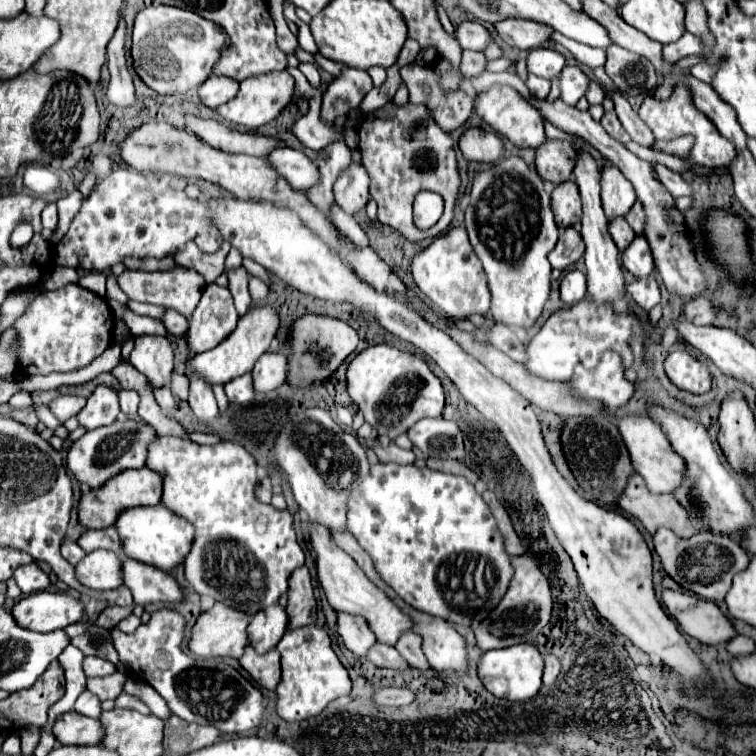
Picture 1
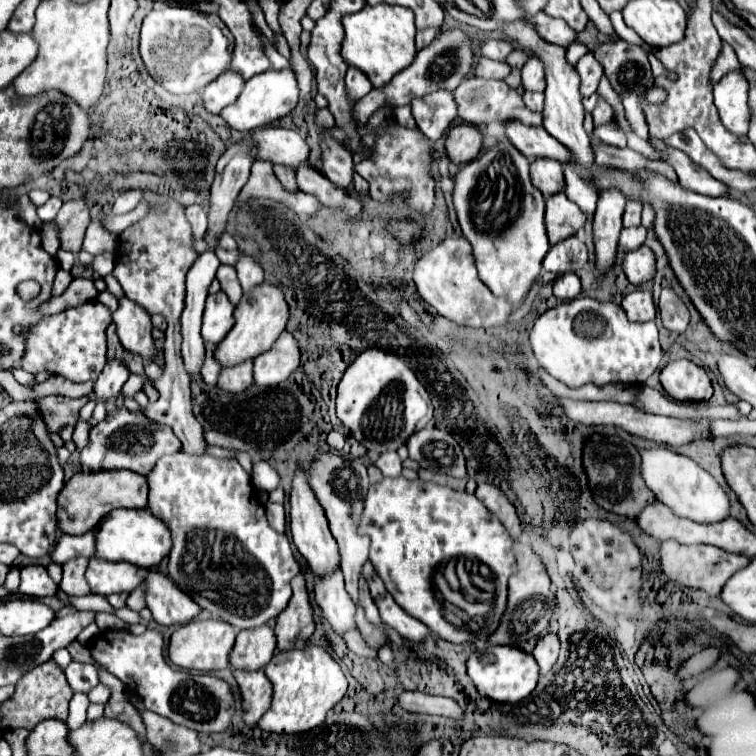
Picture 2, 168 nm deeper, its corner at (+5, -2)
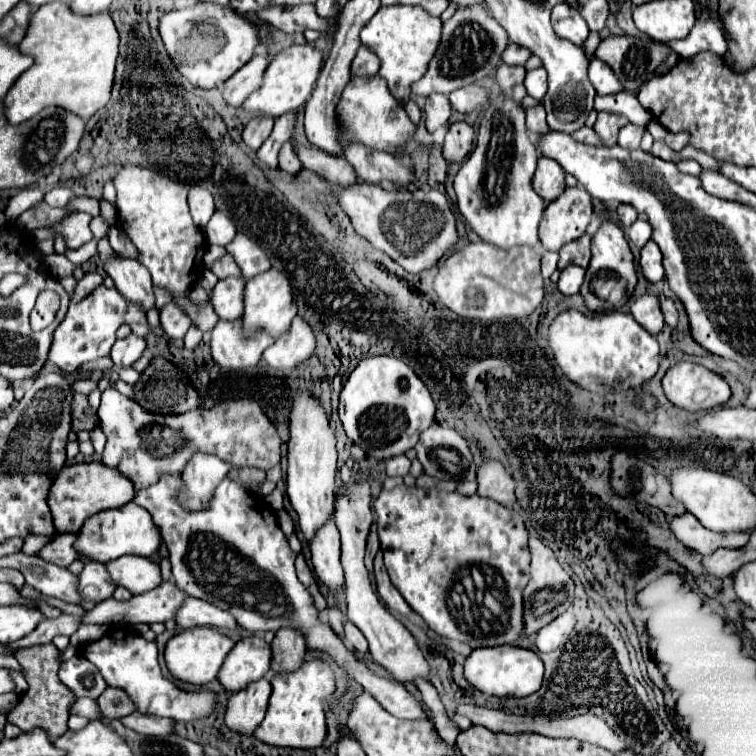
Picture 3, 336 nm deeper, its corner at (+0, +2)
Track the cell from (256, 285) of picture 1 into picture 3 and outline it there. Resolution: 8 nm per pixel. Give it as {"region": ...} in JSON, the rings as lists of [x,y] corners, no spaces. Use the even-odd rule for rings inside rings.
{"region":[[[238,233],[234,237],[234,241],[230,245],[226,245],[226,251],[234,257],[234,261],[238,263],[238,267],[242,269],[246,279],[270,269],[270,261],[268,261],[266,253],[252,239],[248,239],[242,233]]]}

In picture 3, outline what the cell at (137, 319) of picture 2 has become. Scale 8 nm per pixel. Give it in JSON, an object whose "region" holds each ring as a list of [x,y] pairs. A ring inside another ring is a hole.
{"region":[[[116,257],[116,259],[110,259],[104,269],[116,283],[116,289],[120,291],[120,295],[128,303],[136,305],[144,313],[156,307],[152,279],[150,279],[148,269],[144,269],[144,265],[140,265],[134,259]]]}

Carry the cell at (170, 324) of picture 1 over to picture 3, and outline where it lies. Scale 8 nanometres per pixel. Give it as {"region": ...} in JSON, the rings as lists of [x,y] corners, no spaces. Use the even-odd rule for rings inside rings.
{"region":[[[164,305],[160,309],[160,319],[162,319],[162,329],[166,331],[168,337],[172,339],[184,339],[188,327],[190,327],[190,317],[180,313],[176,305]]]}

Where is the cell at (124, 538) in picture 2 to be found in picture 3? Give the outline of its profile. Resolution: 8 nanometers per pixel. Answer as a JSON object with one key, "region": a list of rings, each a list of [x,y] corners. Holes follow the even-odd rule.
{"region":[[[128,503],[118,509],[106,509],[104,513],[90,517],[80,529],[78,537],[80,541],[76,541],[76,549],[80,549],[80,553],[84,553],[86,559],[94,559],[100,563],[118,559],[122,555],[150,557],[152,553],[158,551],[160,541],[162,541],[160,529],[154,525],[152,515],[134,503]]]}

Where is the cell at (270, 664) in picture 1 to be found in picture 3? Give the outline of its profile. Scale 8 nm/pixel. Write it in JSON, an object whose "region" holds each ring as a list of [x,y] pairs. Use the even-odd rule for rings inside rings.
{"region":[[[266,677],[246,685],[228,697],[226,725],[238,733],[254,733],[262,723],[270,699],[270,681]]]}

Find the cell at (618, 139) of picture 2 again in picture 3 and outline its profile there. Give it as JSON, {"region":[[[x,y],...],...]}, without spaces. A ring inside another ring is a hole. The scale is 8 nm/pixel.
{"region":[[[624,125],[618,133],[618,145],[620,147],[626,147],[626,149],[638,149],[640,147],[640,139],[642,139],[642,133],[644,129],[638,127],[638,125]]]}

